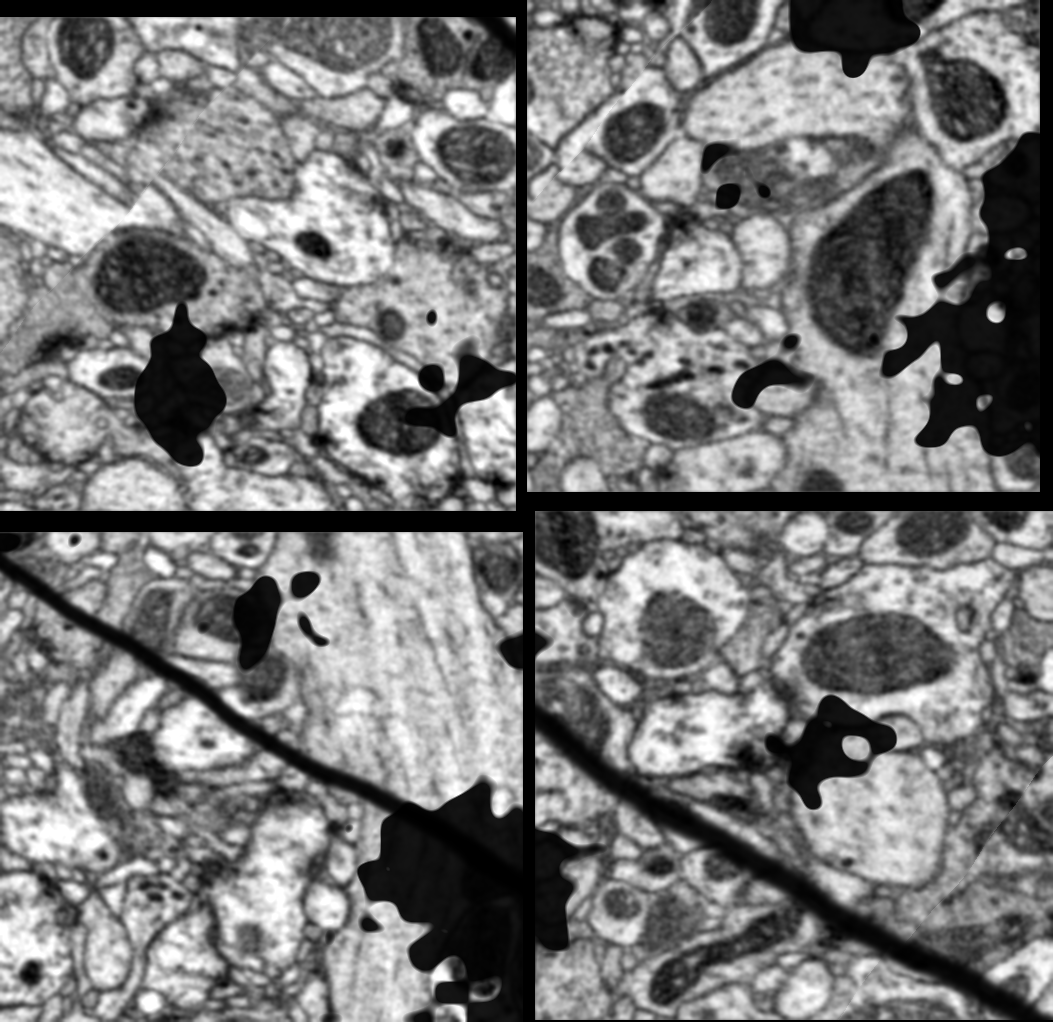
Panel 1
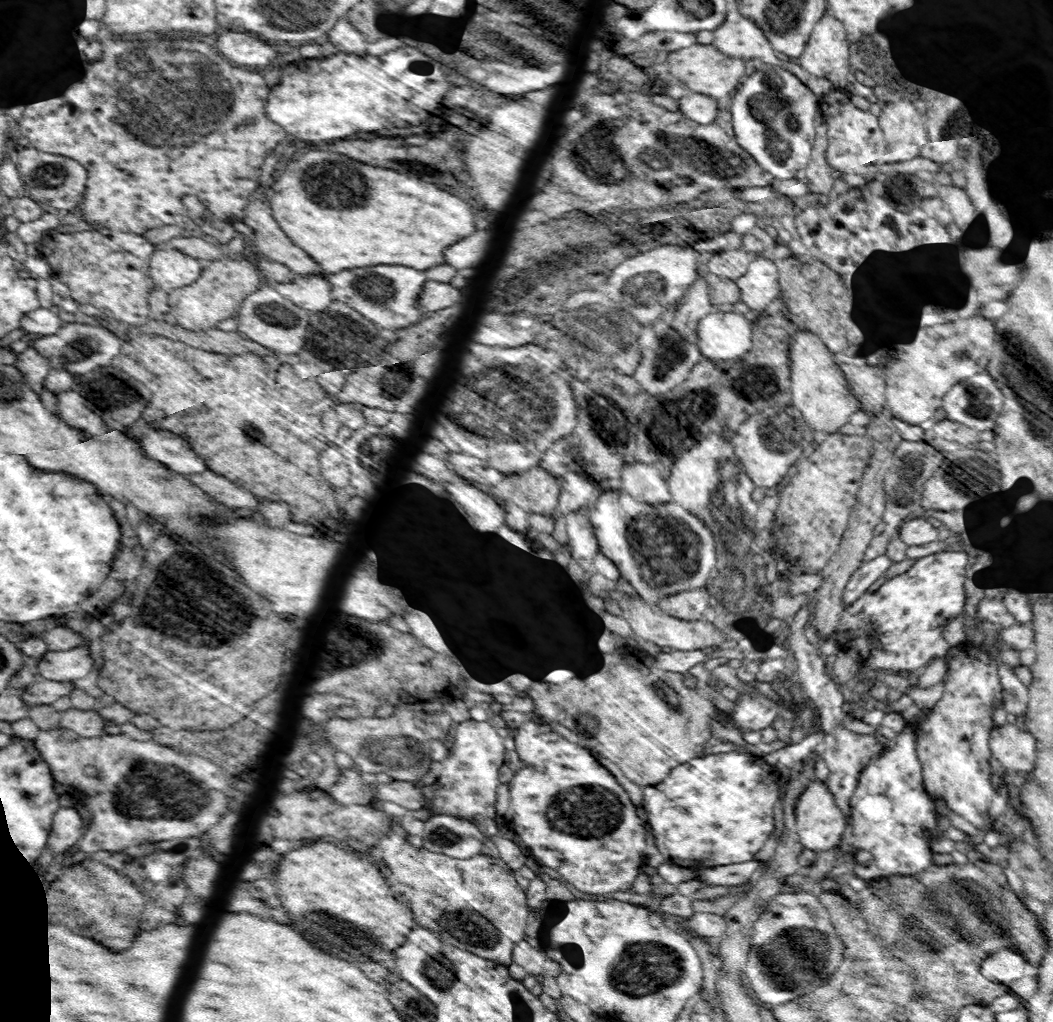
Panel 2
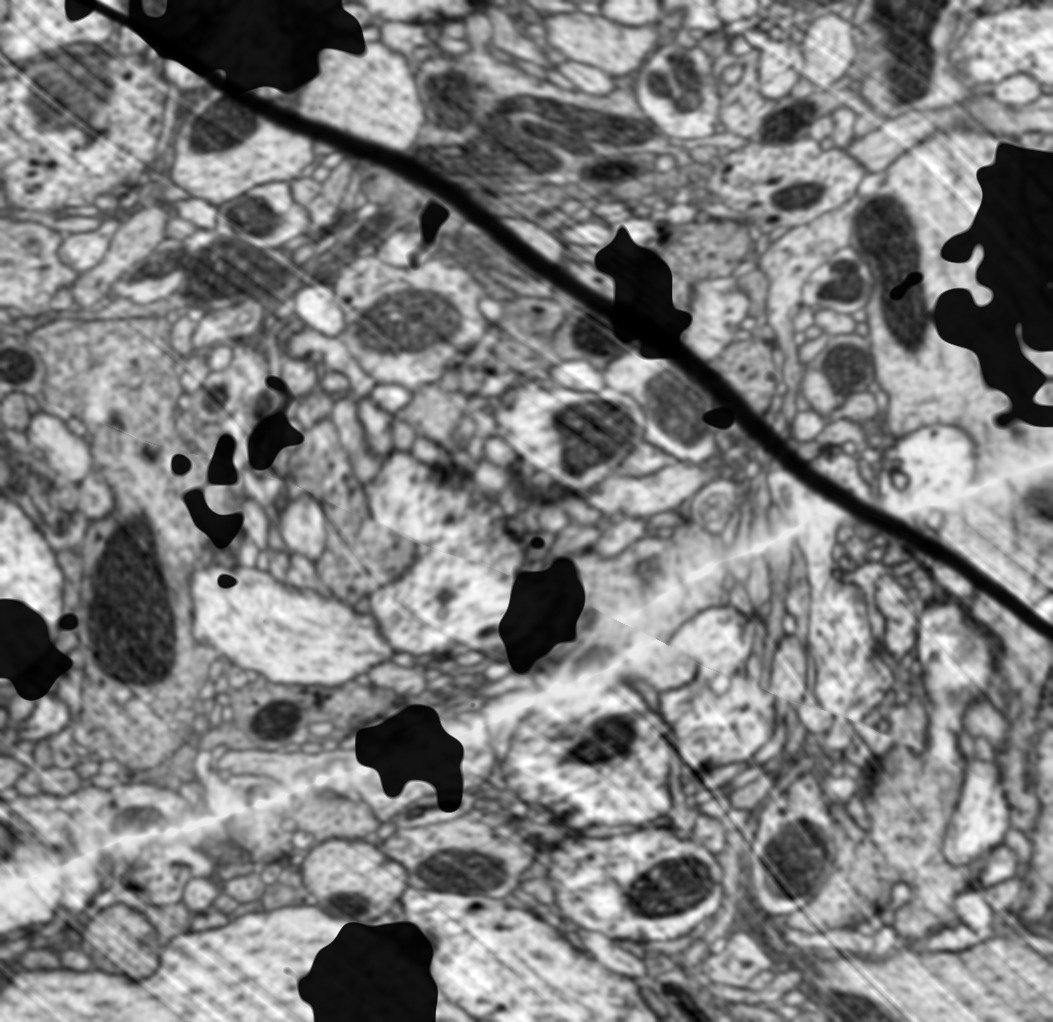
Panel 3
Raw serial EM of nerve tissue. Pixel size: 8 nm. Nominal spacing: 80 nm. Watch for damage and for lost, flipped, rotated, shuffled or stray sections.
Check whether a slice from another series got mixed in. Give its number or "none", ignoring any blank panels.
none

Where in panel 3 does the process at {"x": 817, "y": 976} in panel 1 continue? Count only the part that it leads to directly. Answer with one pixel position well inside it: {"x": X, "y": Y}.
{"x": 316, "y": 306}

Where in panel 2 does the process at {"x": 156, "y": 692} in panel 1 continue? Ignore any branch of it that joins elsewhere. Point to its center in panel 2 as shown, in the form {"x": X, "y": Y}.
{"x": 866, "y": 574}

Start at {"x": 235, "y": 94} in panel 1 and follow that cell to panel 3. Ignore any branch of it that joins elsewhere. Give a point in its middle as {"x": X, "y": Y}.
{"x": 362, "y": 539}

